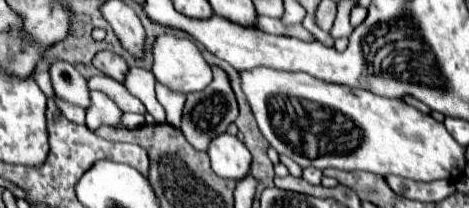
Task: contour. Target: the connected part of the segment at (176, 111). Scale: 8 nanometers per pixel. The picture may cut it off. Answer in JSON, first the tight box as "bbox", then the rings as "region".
{"bbox":[156,83,184,125],"region":[[[158,83],[156,85],[156,97],[162,103],[162,107],[166,109],[168,115],[168,123],[180,125],[180,117],[182,117],[182,107],[184,107],[184,93],[176,93],[170,91],[166,85]]]}

